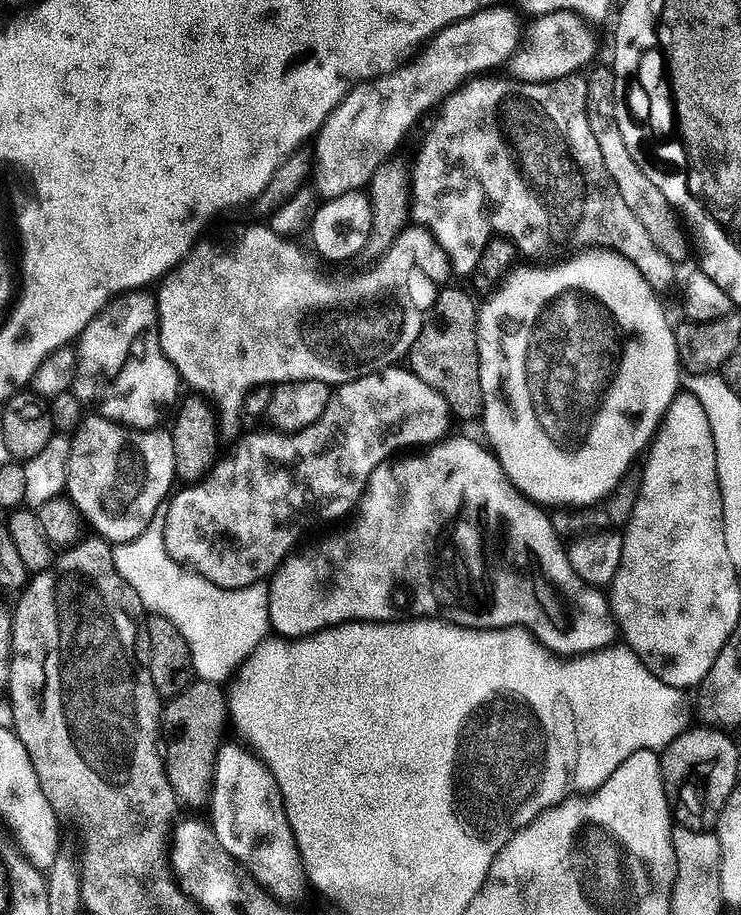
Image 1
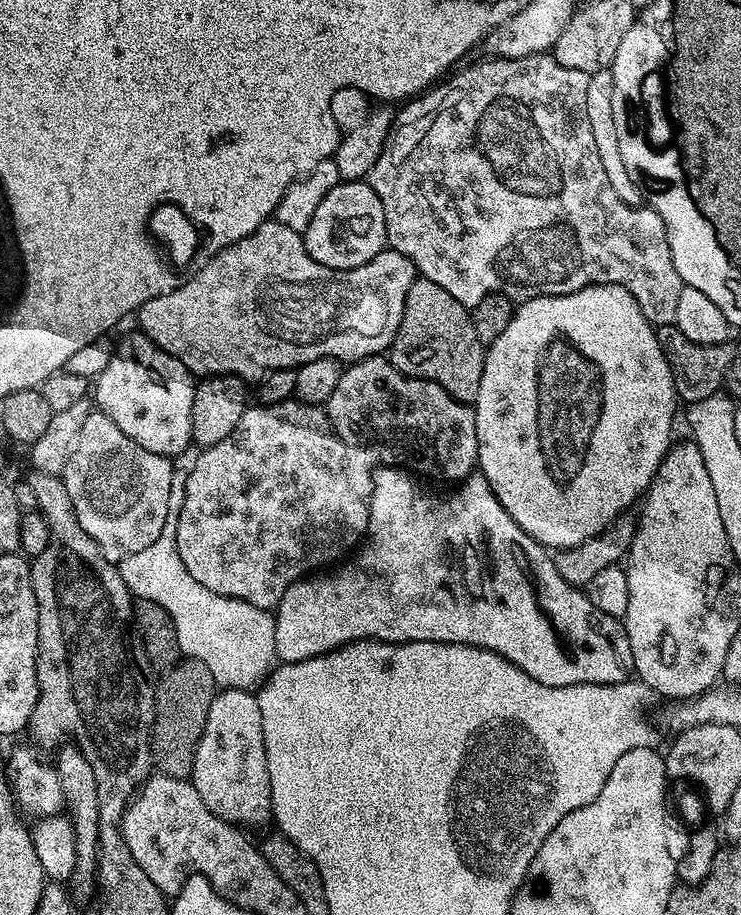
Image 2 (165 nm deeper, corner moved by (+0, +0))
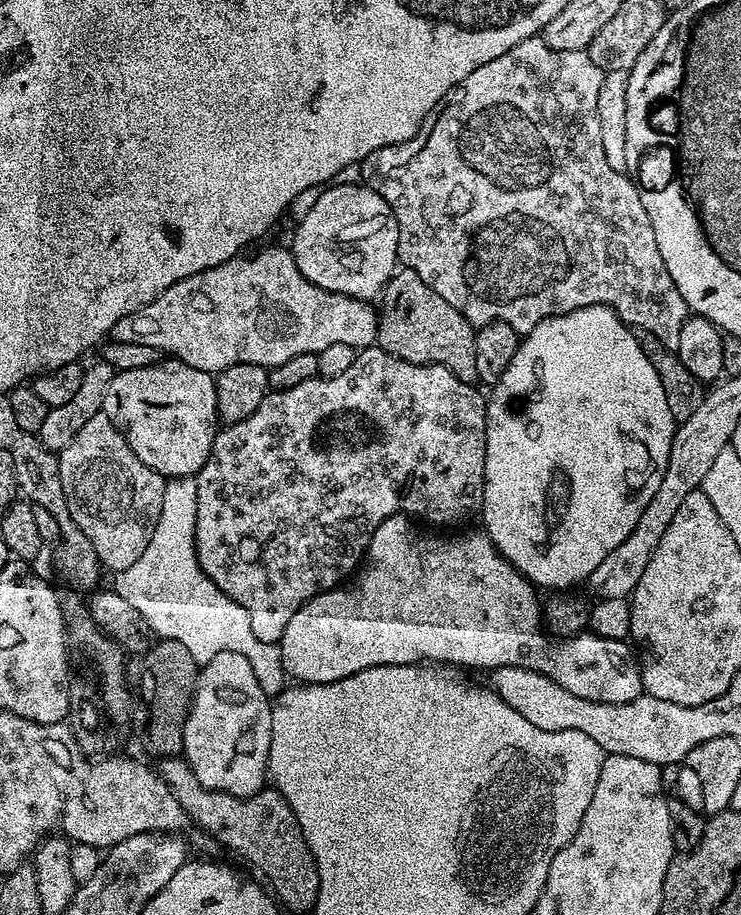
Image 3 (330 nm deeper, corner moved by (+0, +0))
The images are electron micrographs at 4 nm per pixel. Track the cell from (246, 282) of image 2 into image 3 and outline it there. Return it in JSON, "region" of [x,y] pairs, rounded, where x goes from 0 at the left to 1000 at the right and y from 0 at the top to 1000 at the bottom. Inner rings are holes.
{"region":[[[387,270],[356,271],[352,275],[343,277],[341,280],[333,279],[325,278],[318,283],[300,286],[283,295],[273,295],[256,304],[246,304],[246,308],[240,308],[235,313],[225,315],[219,321],[213,321],[213,326],[208,326],[208,330],[192,334],[185,341],[170,343],[170,348],[159,348],[159,352],[154,352],[148,364],[150,370],[158,372],[159,374],[186,374],[186,378],[208,378],[208,383],[251,396],[251,400],[262,400],[267,404],[285,407],[287,409],[305,404],[317,398],[341,398],[343,400],[354,400],[360,403],[368,402],[381,396],[387,396],[391,391],[399,390],[401,387],[413,387],[414,385],[429,387],[435,383],[440,383],[440,378],[451,378],[455,374],[462,374],[462,378],[472,378],[482,383],[501,380],[507,376],[507,351],[510,349],[510,341],[498,329],[472,326],[467,321],[456,321],[455,319],[435,317],[429,313],[424,313],[424,308],[418,308],[402,295],[399,284]]]}

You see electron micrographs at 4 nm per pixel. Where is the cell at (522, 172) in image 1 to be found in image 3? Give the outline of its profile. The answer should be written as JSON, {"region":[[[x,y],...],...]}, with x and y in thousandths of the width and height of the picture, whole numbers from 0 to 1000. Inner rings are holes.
{"region":[[[727,38],[710,42],[699,46],[699,50],[683,55],[683,59],[667,63],[667,68],[645,72],[640,81],[629,81],[626,89],[603,101],[588,118],[580,120],[559,151],[511,162],[495,170],[489,176],[490,196],[495,204],[506,208],[522,221],[537,243],[538,287],[559,295],[559,299],[564,299],[564,304],[570,304],[580,317],[596,321],[596,326],[602,326],[602,330],[607,330],[607,334],[613,334],[613,339],[623,342],[638,356],[676,350],[698,365],[710,365],[721,361],[726,352],[744,345],[757,345],[785,334],[816,332],[819,337],[830,339],[843,354],[854,360],[877,361],[888,374],[911,383],[931,338],[920,321],[915,321],[915,313],[910,313],[904,295],[899,295],[892,259],[885,258],[883,247],[877,247],[872,225],[866,225],[866,216],[861,216],[861,208],[852,192],[818,177],[818,164],[812,164],[812,137],[807,134],[807,97],[812,94],[815,81],[811,74],[802,72],[792,56],[748,55],[737,50]]]}

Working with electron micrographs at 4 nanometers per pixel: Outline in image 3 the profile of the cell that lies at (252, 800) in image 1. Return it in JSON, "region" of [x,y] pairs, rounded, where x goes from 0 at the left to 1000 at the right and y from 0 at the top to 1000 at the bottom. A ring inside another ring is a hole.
{"region":[[[289,715],[269,731],[259,772],[248,795],[247,830],[275,861],[341,870],[359,860],[368,766],[354,754],[327,715]]]}

